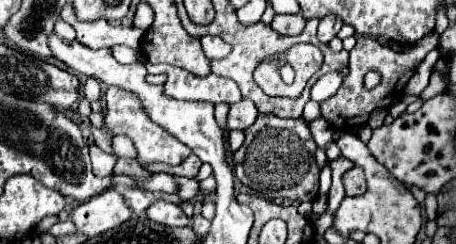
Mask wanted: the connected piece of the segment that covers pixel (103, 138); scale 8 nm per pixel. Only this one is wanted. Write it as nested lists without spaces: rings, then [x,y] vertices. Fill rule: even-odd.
[[[91,125],[91,132],[93,133],[94,143],[97,146],[103,149],[103,151],[105,151],[106,153],[116,156],[113,153],[113,149],[111,147],[111,137],[112,137],[111,133],[102,132],[101,130],[95,128],[92,125]]]

